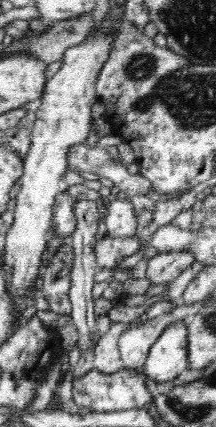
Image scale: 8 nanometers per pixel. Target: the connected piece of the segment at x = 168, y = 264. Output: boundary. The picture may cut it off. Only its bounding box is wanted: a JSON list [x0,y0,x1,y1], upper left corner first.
[146,251,195,285]

